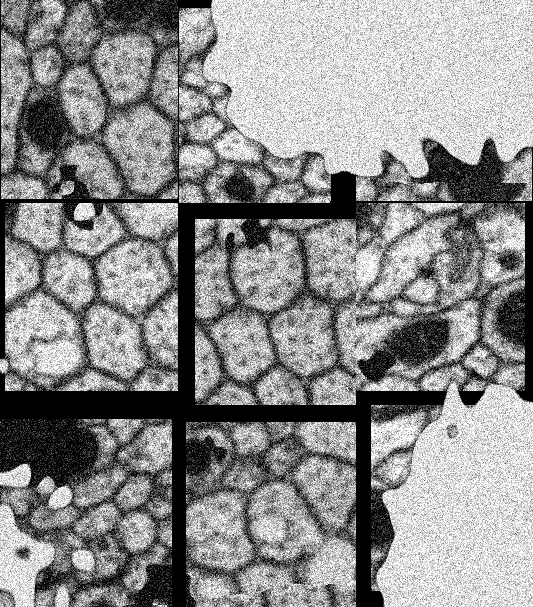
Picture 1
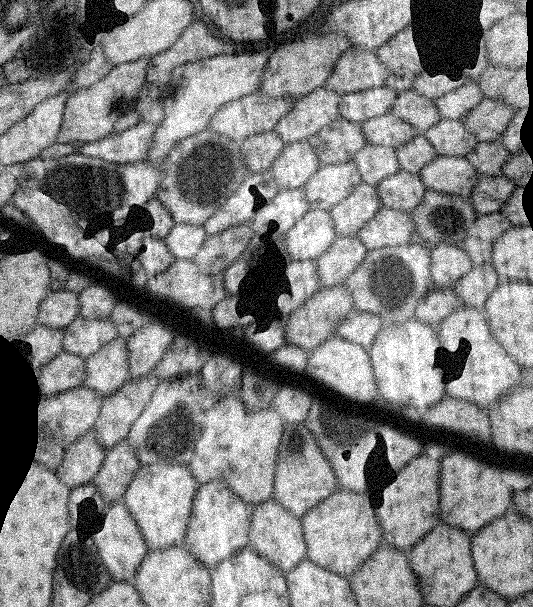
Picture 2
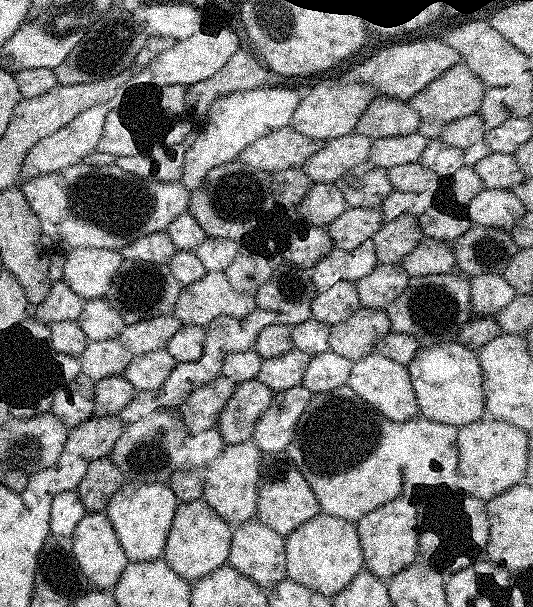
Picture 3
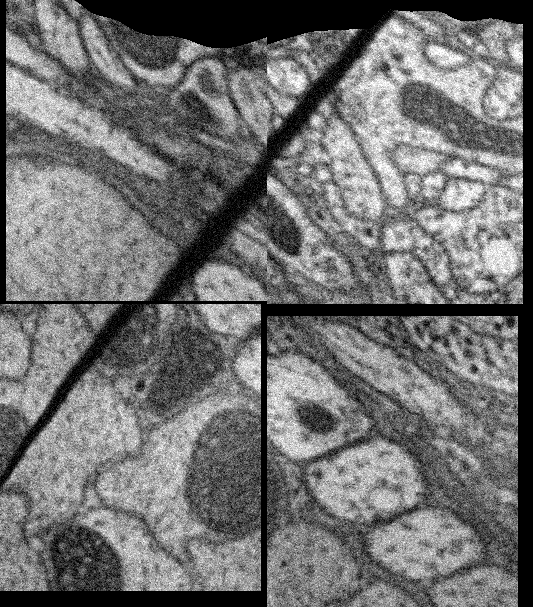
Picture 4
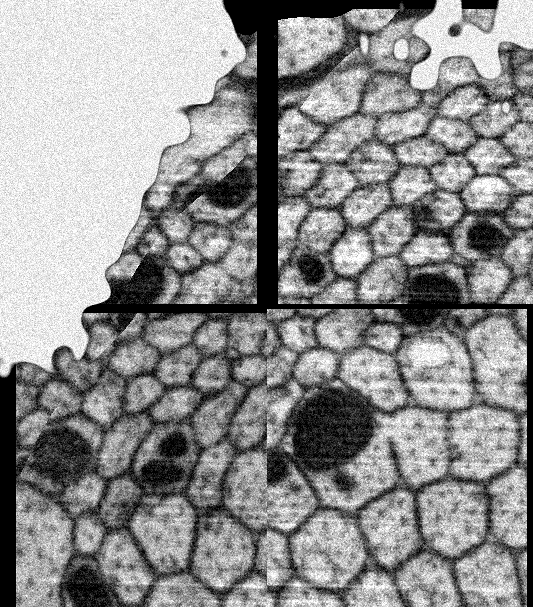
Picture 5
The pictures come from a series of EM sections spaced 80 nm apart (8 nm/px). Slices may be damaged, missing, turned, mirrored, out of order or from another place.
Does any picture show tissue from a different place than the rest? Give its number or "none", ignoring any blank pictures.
4

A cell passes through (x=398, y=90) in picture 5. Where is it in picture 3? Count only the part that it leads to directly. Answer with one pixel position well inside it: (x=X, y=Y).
(x=384, y=117)

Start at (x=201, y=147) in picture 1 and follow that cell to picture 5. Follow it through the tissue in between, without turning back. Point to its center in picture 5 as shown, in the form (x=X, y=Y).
(x=440, y=210)

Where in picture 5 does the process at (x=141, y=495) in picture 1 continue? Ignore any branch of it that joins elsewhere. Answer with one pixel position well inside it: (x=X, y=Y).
(x=212, y=339)

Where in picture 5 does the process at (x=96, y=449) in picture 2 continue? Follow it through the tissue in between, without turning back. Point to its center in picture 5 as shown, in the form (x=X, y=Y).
(x=83, y=495)

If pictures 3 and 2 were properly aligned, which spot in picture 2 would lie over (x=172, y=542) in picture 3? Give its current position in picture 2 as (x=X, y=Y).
(x=190, y=531)

